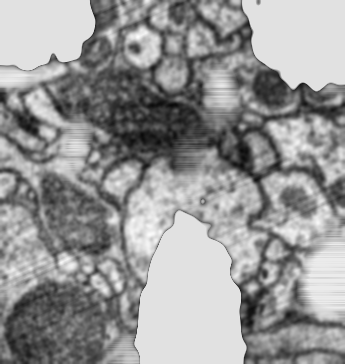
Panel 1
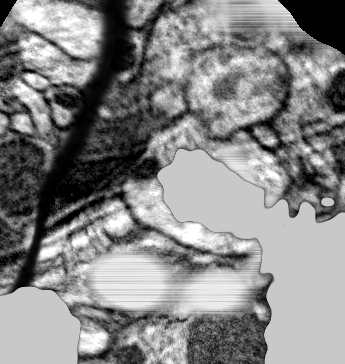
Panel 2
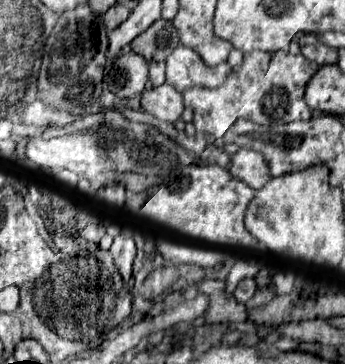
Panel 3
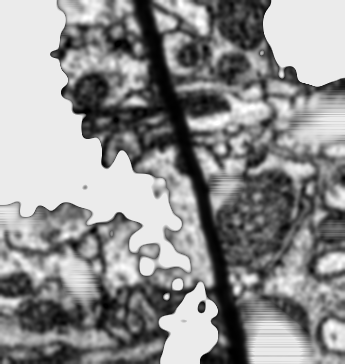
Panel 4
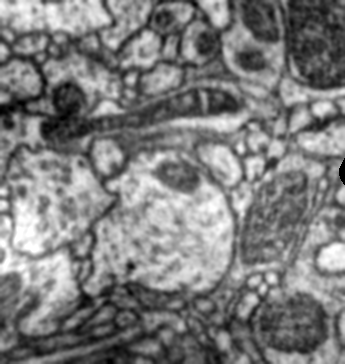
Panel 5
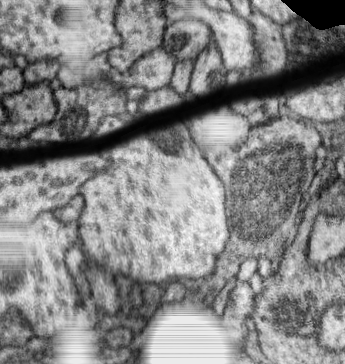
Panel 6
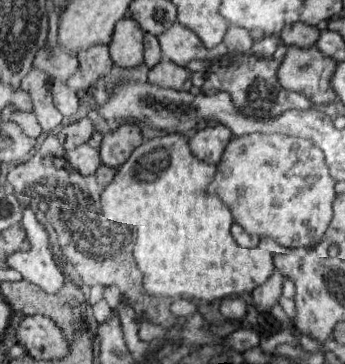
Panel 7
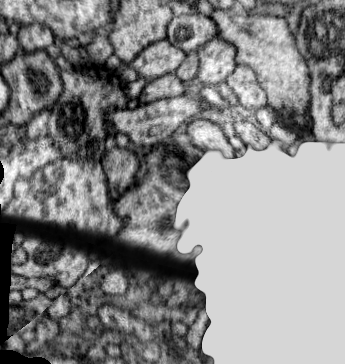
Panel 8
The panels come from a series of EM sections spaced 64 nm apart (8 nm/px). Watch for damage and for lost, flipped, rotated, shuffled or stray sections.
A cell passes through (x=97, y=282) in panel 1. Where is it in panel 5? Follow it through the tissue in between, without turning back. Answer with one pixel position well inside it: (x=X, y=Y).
(x=250, y=301)

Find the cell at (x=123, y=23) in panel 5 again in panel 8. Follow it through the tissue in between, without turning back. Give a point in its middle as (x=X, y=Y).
(x=144, y=17)

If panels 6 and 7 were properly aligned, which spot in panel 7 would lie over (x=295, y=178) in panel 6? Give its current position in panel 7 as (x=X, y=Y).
(x=64, y=215)

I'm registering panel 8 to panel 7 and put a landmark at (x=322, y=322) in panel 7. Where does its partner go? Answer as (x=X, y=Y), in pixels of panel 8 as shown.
(x=67, y=278)

